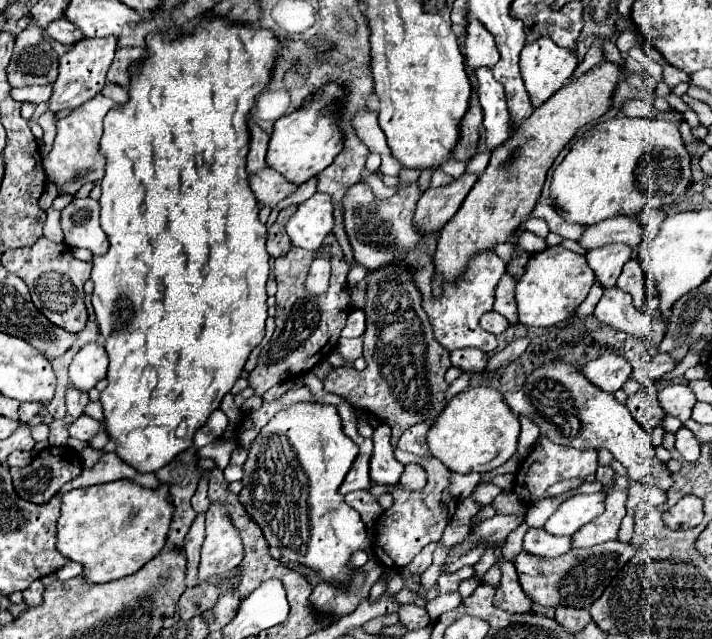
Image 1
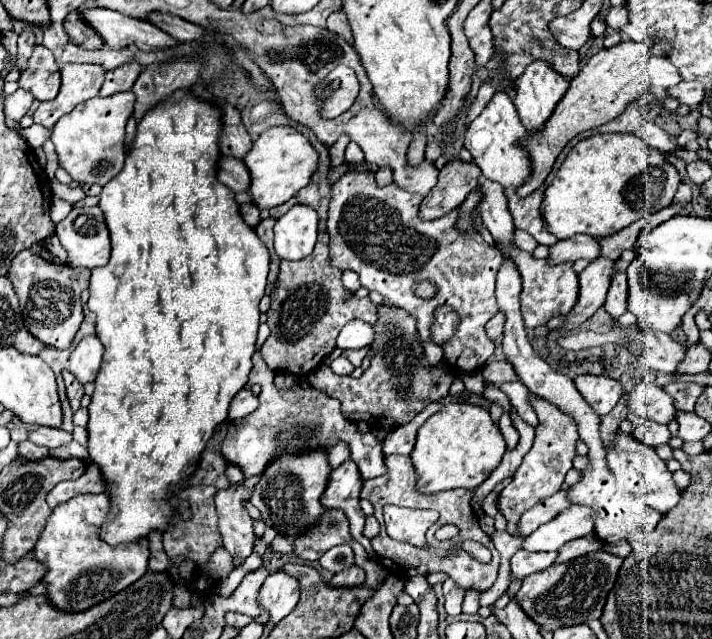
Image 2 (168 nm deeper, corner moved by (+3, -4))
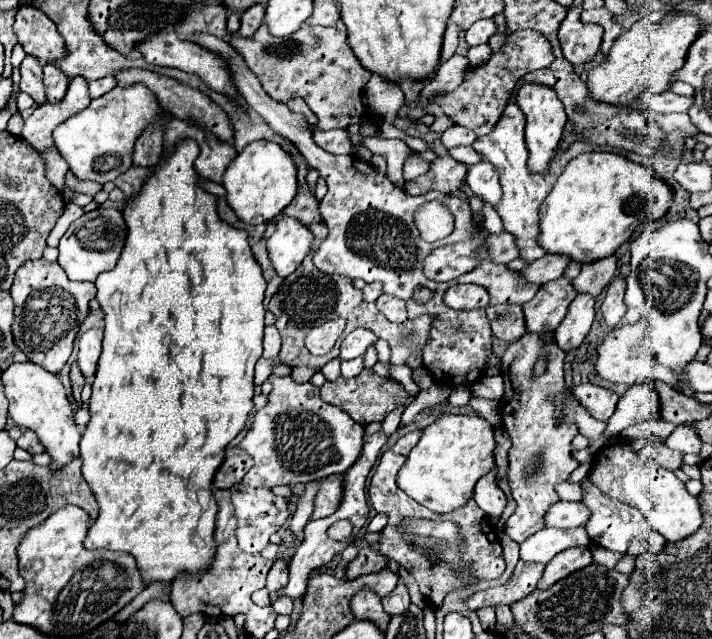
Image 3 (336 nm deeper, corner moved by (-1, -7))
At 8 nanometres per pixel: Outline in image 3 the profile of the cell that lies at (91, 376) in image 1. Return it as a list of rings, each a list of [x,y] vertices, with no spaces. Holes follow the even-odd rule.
[[[91,328],[85,334],[79,336],[79,354],[77,354],[77,362],[81,366],[83,376],[91,382],[97,370],[97,362],[101,356],[101,342],[103,342],[103,330],[101,328]]]

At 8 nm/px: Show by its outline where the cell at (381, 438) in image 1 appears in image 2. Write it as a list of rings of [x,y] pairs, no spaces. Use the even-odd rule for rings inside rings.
[[[255,351],[252,363],[253,367],[248,377],[248,383],[261,385],[259,407],[249,415],[231,421],[227,427],[227,437],[223,441],[225,459],[229,463],[241,467],[245,477],[259,475],[261,469],[265,469],[265,465],[269,465],[269,461],[275,457],[275,453],[279,451],[281,445],[289,447],[291,451],[309,449],[309,447],[317,447],[317,445],[327,445],[327,449],[331,449],[339,439],[349,443],[351,459],[357,463],[363,479],[381,477],[383,473],[387,473],[385,457],[383,457],[383,441],[379,441],[373,431],[363,433],[363,435],[357,433],[355,423],[343,417],[337,399],[333,399],[313,387],[301,389],[299,385],[279,391],[273,385],[273,373],[267,369],[260,351]]]

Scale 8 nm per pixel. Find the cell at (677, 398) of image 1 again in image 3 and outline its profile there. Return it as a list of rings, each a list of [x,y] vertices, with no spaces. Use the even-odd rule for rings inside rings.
[[[651,384],[631,386],[617,402],[613,416],[607,420],[605,438],[621,434],[627,426],[645,422],[649,418],[659,418],[659,396]]]

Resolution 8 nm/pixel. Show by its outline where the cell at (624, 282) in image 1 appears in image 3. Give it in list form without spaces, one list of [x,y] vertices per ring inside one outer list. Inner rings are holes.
[[[615,278],[615,280],[609,284],[607,294],[605,294],[605,300],[603,300],[603,304],[601,304],[603,320],[605,320],[611,328],[615,328],[615,326],[621,322],[621,318],[623,318],[623,314],[625,314],[625,310],[627,310],[627,308],[625,308],[625,302],[623,302],[625,288],[627,288],[625,280]]]

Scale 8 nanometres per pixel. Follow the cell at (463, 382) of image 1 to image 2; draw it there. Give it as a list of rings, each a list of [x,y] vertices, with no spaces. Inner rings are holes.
[[[433,401],[433,403],[429,403],[429,405],[419,413],[419,417],[415,417],[409,425],[401,425],[401,427],[389,431],[387,437],[385,437],[385,441],[383,441],[383,453],[385,453],[385,455],[393,455],[393,453],[397,453],[397,455],[411,455],[411,451],[413,451],[413,447],[415,447],[415,439],[417,439],[417,429],[419,429],[433,413],[441,411],[441,407],[443,407],[441,401]]]

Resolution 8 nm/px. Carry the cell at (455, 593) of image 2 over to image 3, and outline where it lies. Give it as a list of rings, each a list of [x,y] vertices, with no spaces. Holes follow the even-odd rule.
[[[519,560],[511,580],[503,586],[497,586],[497,588],[489,588],[485,592],[477,592],[473,594],[467,604],[471,610],[477,610],[477,608],[485,608],[485,606],[491,606],[491,608],[497,608],[501,604],[507,604],[511,606],[513,602],[517,600],[523,600],[527,594],[531,594],[537,586],[537,580],[541,580],[541,572],[543,572],[543,564],[533,564],[533,562],[523,562]]]

